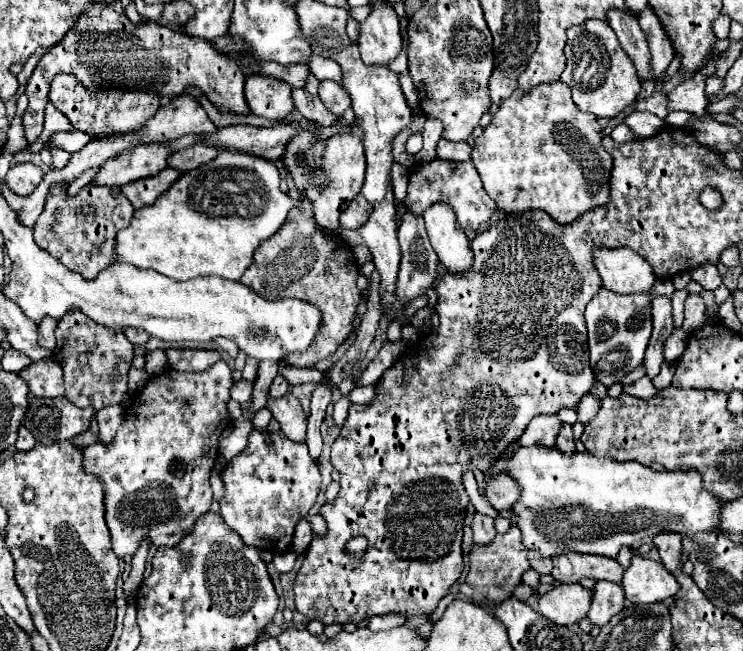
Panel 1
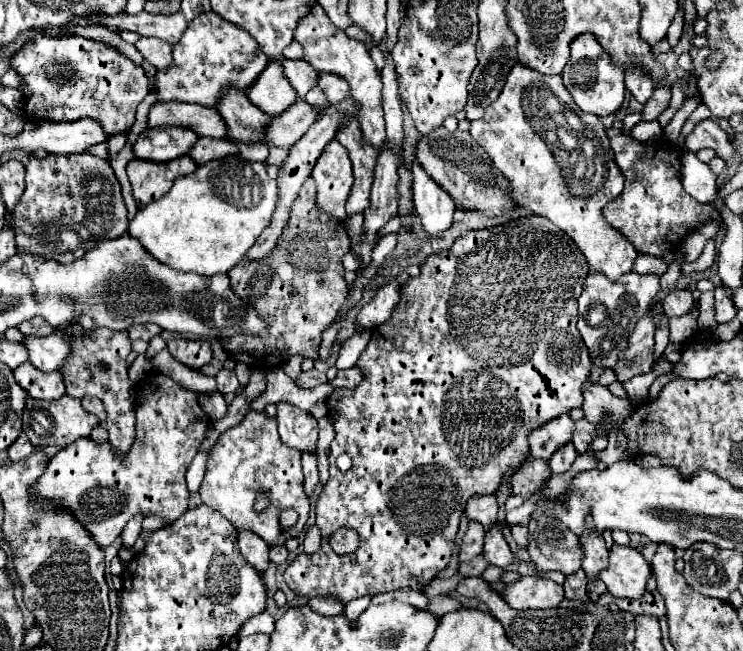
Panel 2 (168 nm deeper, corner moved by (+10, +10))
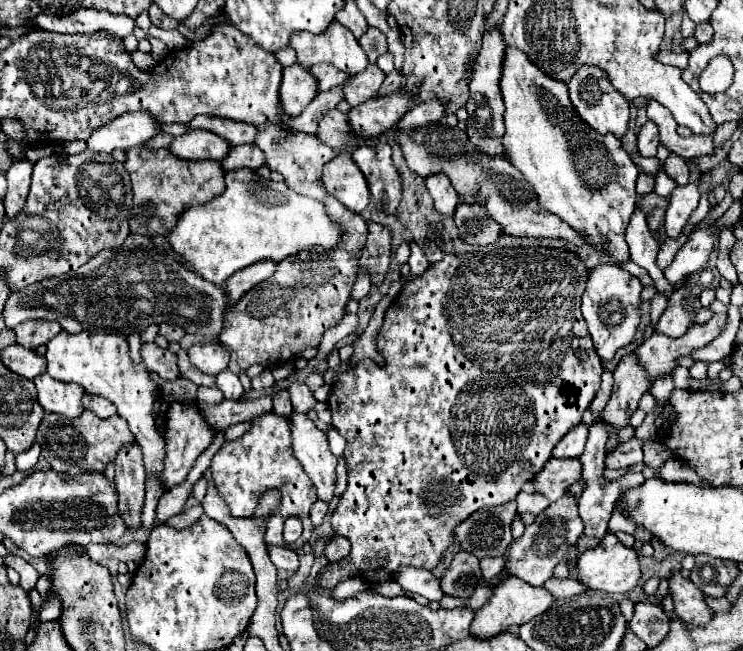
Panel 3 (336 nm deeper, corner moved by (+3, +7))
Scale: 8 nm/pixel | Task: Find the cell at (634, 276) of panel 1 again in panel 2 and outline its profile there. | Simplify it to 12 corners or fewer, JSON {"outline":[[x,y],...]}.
{"outline":[[516,63],[470,135],[514,203],[594,271],[632,271],[602,217],[622,193],[604,125]]}

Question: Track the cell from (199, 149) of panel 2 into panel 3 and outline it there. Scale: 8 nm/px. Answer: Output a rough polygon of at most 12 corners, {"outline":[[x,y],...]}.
{"outline":[[255,144],[235,146],[225,170],[257,170],[265,154]]}

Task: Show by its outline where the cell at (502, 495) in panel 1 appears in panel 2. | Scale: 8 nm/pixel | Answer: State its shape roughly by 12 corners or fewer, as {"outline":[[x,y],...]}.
{"outline":[[526,461],[510,475],[510,493],[528,499],[550,479],[548,461]]}

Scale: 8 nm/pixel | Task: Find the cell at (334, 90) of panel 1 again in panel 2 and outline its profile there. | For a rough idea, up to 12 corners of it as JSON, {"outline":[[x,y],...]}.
{"outline":[[318,75],[318,87],[330,103],[350,95],[350,87],[338,75]]}

